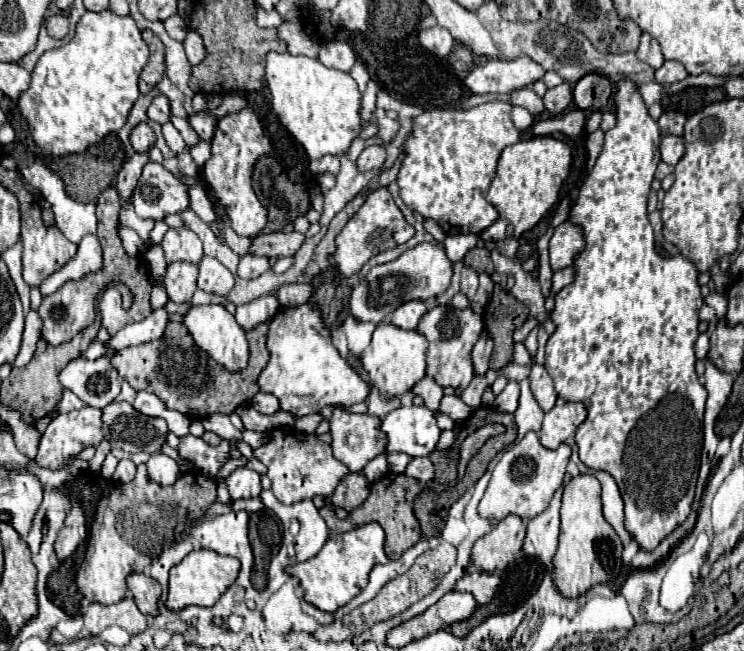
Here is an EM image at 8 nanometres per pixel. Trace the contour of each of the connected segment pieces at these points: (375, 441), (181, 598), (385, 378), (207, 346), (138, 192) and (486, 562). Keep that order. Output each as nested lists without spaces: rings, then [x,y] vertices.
[[[337,407],[331,423],[331,447],[333,455],[349,467],[349,471],[361,471],[371,459],[385,453],[385,435],[379,429],[381,419],[373,415],[353,415]]]
[[[197,549],[191,551],[179,565],[171,569],[169,575],[169,597],[165,601],[167,609],[171,611],[181,611],[189,605],[199,605],[199,607],[211,607],[217,603],[217,599],[227,591],[227,587],[237,579],[241,563],[233,557],[219,555],[209,549]]]
[[[381,323],[375,329],[373,341],[361,357],[363,369],[369,375],[369,381],[385,399],[403,397],[411,393],[411,389],[425,377],[427,367],[427,339],[417,331],[403,331],[399,327],[391,327],[389,323]]]
[[[193,305],[191,311],[185,313],[183,323],[191,331],[195,343],[207,355],[211,355],[221,367],[225,367],[231,373],[243,371],[247,367],[247,361],[249,361],[249,345],[247,345],[245,331],[237,325],[235,317],[223,305],[197,305],[197,307]]]
[[[147,163],[145,179],[141,175],[133,191],[133,207],[141,219],[163,219],[169,213],[179,213],[189,205],[187,185],[173,177],[163,165]]]
[[[509,515],[503,521],[499,521],[487,535],[477,539],[477,543],[473,545],[473,551],[471,551],[471,563],[477,565],[481,571],[501,573],[511,563],[513,555],[517,551],[521,551],[523,537],[525,537],[525,523],[523,523],[523,519],[519,519],[517,515]]]

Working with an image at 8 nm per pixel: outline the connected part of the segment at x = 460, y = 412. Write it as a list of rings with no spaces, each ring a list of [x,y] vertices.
[[[445,395],[445,397],[441,399],[439,411],[445,413],[445,415],[449,415],[455,423],[463,423],[463,421],[471,415],[473,407],[469,407],[467,403],[463,403],[463,399],[457,397],[457,395],[451,395],[451,397]]]

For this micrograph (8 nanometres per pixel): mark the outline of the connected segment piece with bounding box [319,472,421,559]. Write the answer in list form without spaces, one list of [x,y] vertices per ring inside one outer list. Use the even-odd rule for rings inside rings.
[[[389,472],[371,484],[367,501],[361,507],[353,509],[347,519],[337,519],[335,513],[333,513],[333,509],[329,509],[329,507],[321,507],[319,513],[325,519],[327,527],[331,531],[335,531],[335,533],[345,533],[349,529],[353,529],[355,525],[363,525],[363,523],[377,521],[383,527],[385,537],[387,537],[385,539],[385,553],[387,553],[387,557],[389,559],[399,559],[401,553],[407,551],[411,545],[415,545],[417,539],[421,537],[421,529],[419,529],[419,523],[415,519],[413,510],[414,500],[419,493],[420,490],[416,487],[415,479],[405,474],[395,475]]]

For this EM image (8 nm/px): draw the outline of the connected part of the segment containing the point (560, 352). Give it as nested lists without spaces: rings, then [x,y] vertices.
[[[621,77],[615,83],[615,93],[613,93],[615,105],[617,105],[617,123],[613,129],[609,129],[605,133],[605,143],[603,143],[603,151],[591,171],[591,175],[585,179],[583,187],[579,189],[579,197],[575,201],[575,205],[571,207],[571,215],[569,221],[577,227],[583,229],[583,237],[585,237],[585,247],[581,253],[577,253],[577,257],[573,259],[573,269],[575,269],[575,279],[571,285],[563,287],[557,295],[555,295],[555,309],[551,311],[551,321],[555,323],[555,333],[549,337],[547,347],[545,347],[545,369],[547,373],[553,377],[555,381],[555,391],[559,395],[559,399],[563,399],[565,403],[573,403],[579,401],[587,407],[587,419],[577,427],[575,433],[575,443],[579,447],[579,459],[595,471],[605,471],[609,473],[615,483],[619,485],[623,503],[625,503],[625,529],[631,533],[631,537],[639,543],[641,549],[645,551],[653,551],[669,533],[673,533],[689,515],[691,511],[691,501],[695,495],[695,483],[697,483],[697,475],[699,475],[699,463],[701,463],[701,449],[703,449],[703,411],[705,411],[705,399],[707,399],[707,391],[705,387],[697,381],[697,373],[695,373],[695,353],[693,353],[693,345],[695,339],[699,337],[697,325],[699,325],[699,309],[703,305],[703,297],[701,297],[701,285],[699,285],[699,269],[697,265],[683,257],[683,255],[673,255],[673,263],[665,257],[661,257],[655,251],[655,243],[653,243],[653,227],[649,223],[647,217],[647,197],[651,191],[651,181],[655,175],[655,169],[659,165],[659,145],[661,145],[661,131],[655,119],[651,119],[651,115],[647,113],[647,105],[643,103],[643,97],[639,95],[637,85],[627,79]]]

